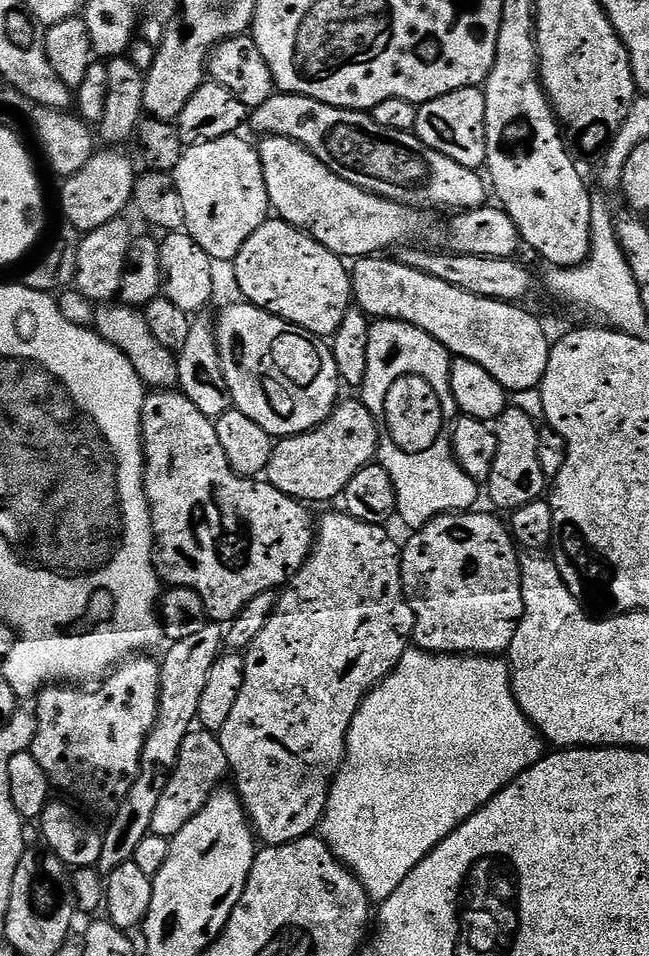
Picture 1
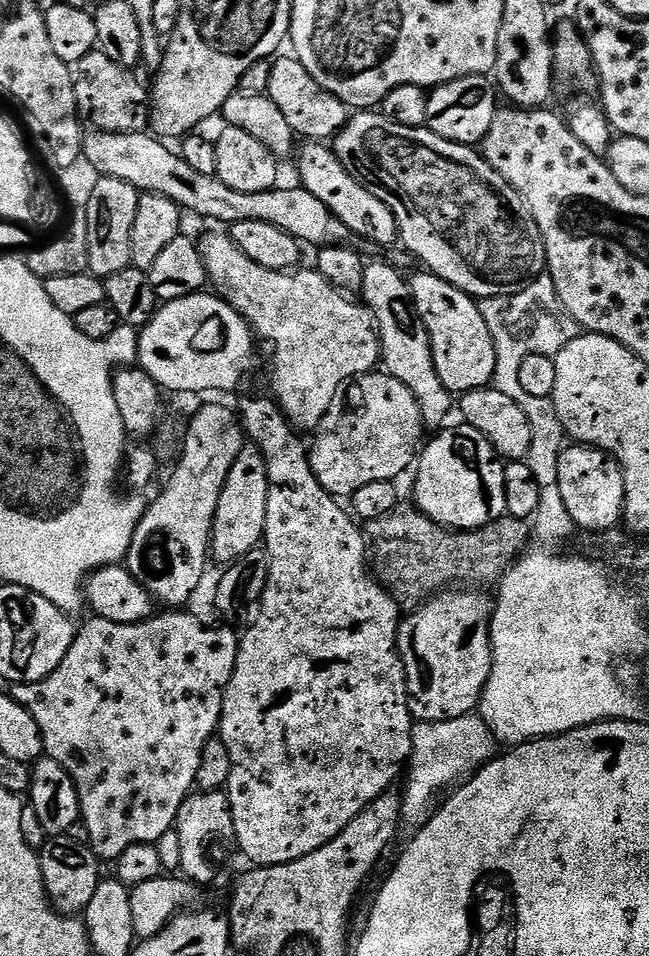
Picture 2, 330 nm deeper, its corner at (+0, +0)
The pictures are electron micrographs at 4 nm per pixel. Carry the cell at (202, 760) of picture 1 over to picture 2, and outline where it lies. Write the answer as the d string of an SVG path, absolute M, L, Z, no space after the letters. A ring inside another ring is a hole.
M193 791L178 810L174 830L182 842L180 872L197 886L208 884L220 872L220 863L237 847L232 807L227 791Z

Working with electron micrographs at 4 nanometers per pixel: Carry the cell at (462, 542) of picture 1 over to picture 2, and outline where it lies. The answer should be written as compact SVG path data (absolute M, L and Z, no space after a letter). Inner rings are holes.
M441 590L401 619L396 647L400 650L400 661L404 663L408 679L408 709L417 721L453 720L477 711L492 669L493 605L489 597L487 600L472 591L476 590Z

